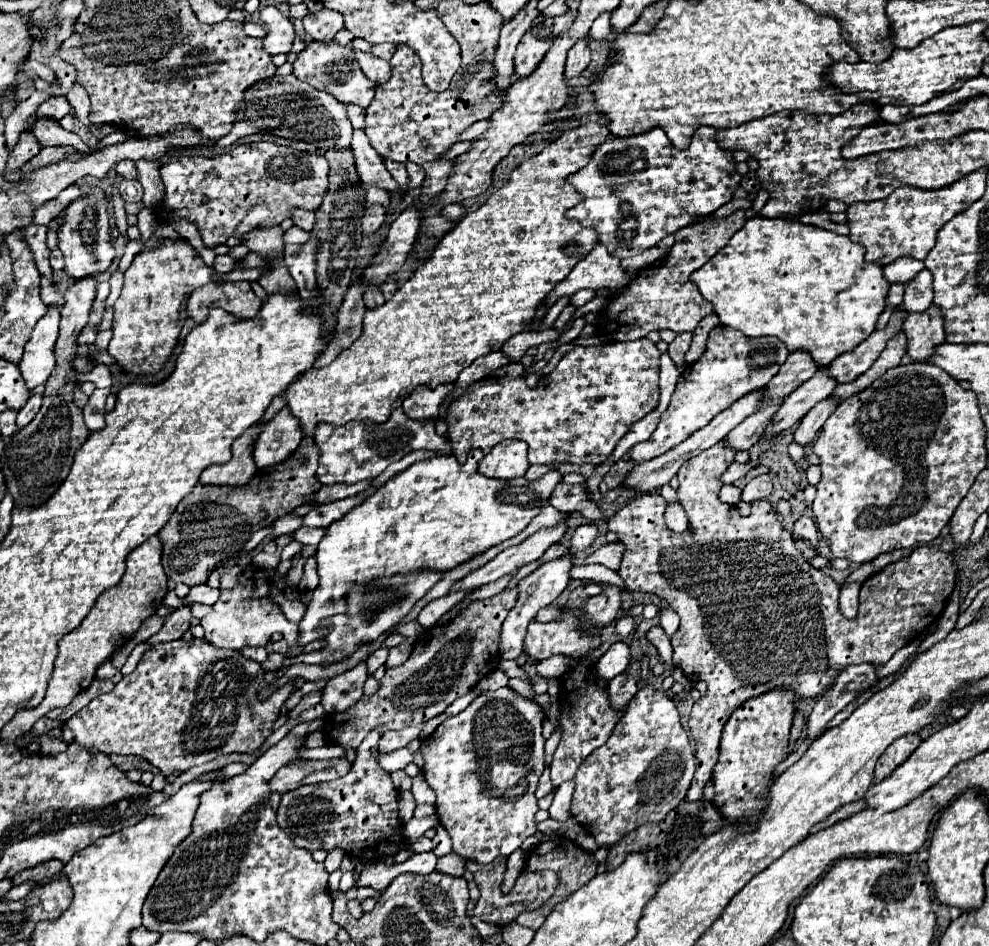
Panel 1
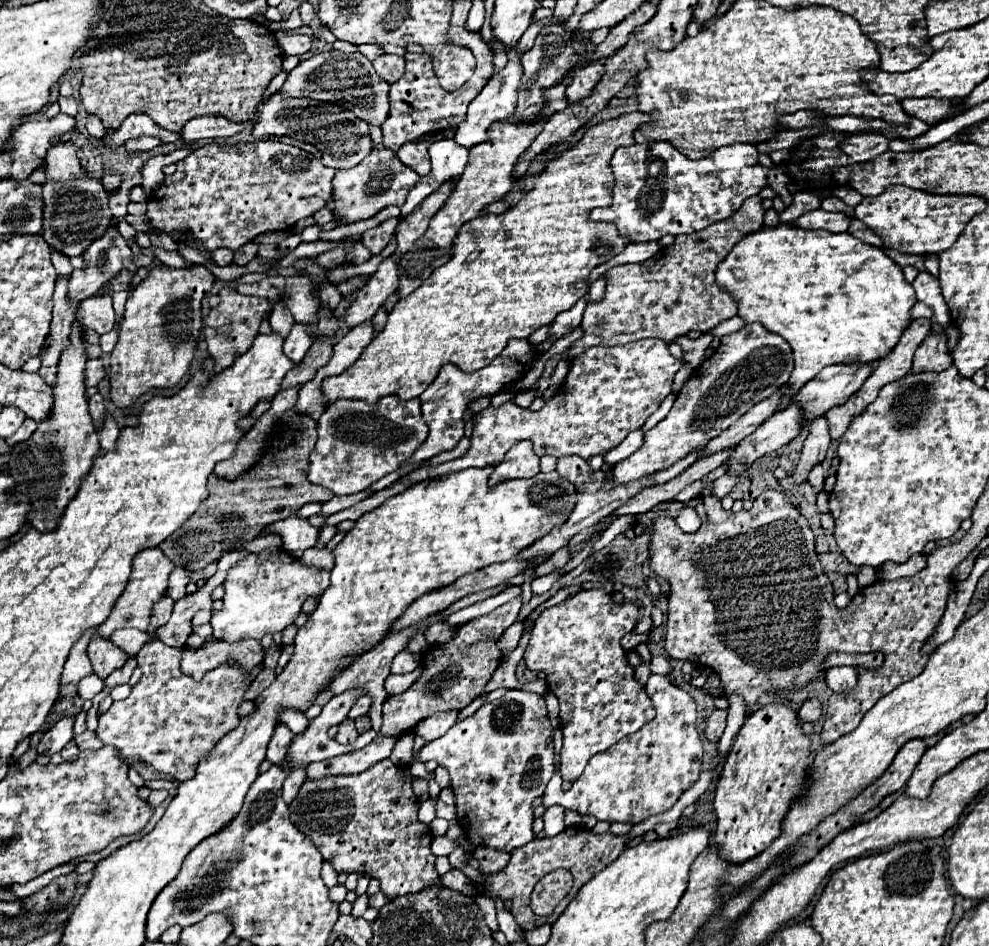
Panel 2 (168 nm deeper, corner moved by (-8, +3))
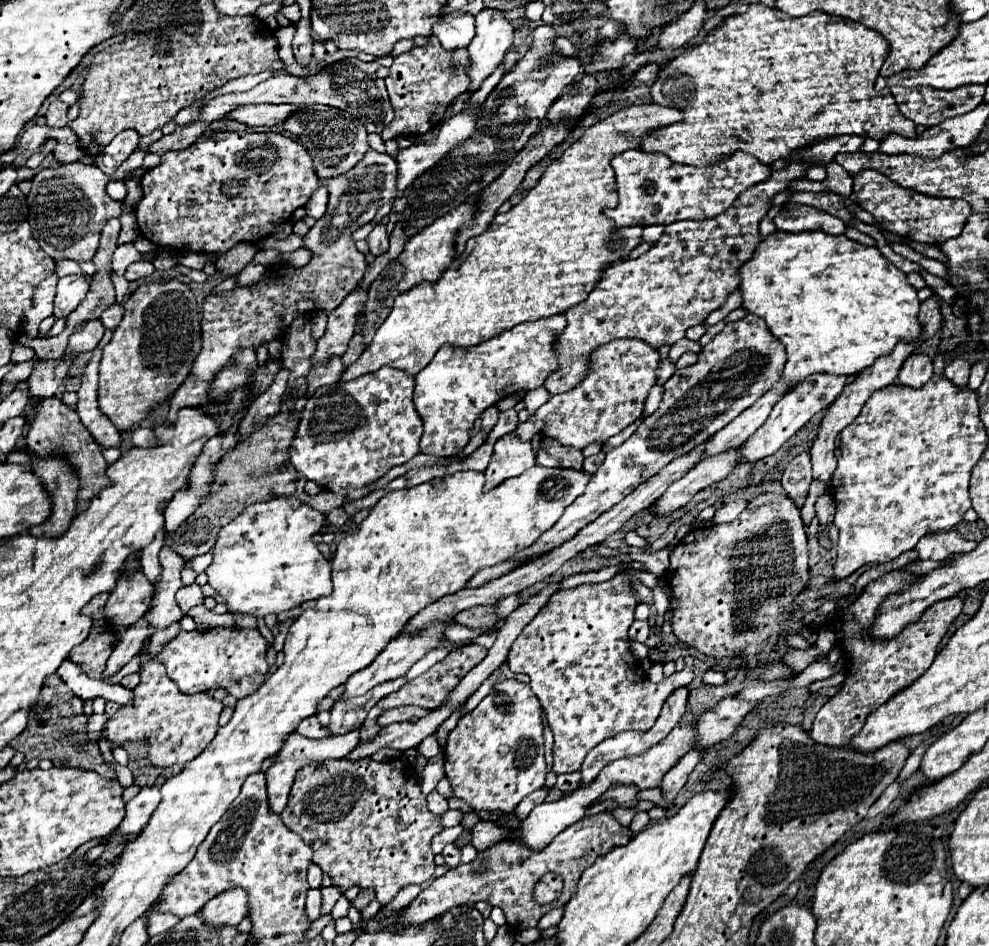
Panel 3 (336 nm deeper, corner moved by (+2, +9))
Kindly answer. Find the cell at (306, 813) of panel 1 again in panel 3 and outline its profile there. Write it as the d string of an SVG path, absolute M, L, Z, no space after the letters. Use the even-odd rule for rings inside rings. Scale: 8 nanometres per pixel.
M370 757L360 761L326 759L320 761L320 767L304 765L296 773L288 805L280 819L312 849L314 863L332 877L334 887L338 887L342 893L354 885L372 887L376 891L376 899L382 905L390 903L406 885L420 885L434 875L436 865L430 851L430 841L444 829L442 817L430 813L426 807L426 797L422 797L418 773L404 759L388 763L378 763Z

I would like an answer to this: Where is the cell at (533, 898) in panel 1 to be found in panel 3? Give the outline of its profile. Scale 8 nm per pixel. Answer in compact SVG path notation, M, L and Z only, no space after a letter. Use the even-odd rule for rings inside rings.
M544 875L538 881L534 897L538 899L538 903L552 903L554 899L560 897L560 893L562 893L562 877L560 875Z

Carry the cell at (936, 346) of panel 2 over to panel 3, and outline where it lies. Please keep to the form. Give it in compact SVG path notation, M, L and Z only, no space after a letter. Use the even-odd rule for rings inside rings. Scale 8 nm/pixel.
M912 355L904 361L896 383L898 385L906 385L906 387L922 387L926 381L930 381L930 377L934 375L932 371L932 361L926 355Z

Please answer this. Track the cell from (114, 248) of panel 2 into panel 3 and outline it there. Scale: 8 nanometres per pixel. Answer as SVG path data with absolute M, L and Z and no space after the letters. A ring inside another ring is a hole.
M68 275L58 281L58 293L54 299L54 317L68 317L86 297L90 285L84 277Z

